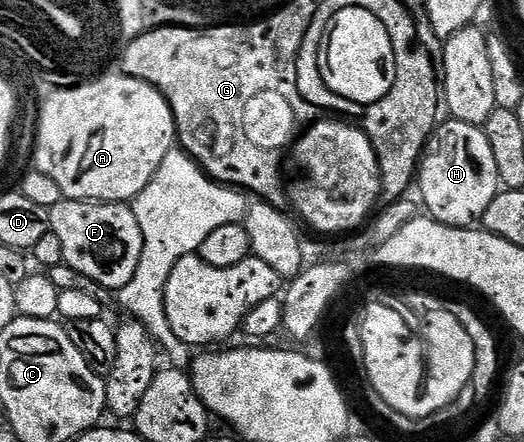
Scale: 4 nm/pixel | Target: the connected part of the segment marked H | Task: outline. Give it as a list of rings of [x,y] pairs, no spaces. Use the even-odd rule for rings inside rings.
[[[456,119],[443,120],[435,127],[430,141],[426,143],[426,150],[418,165],[416,173],[416,192],[422,195],[421,203],[426,203],[425,211],[430,219],[437,220],[440,224],[447,224],[453,228],[468,228],[477,225],[482,219],[484,210],[488,210],[492,198],[500,191],[496,158],[492,154],[492,145],[486,137],[485,127]]]

